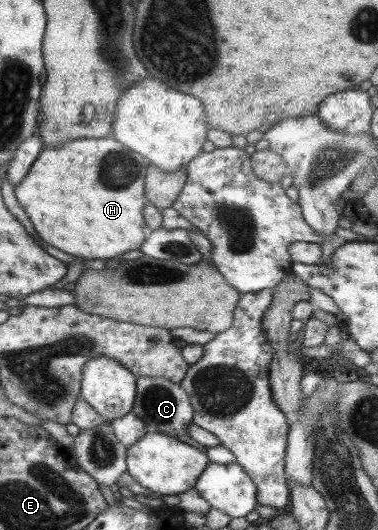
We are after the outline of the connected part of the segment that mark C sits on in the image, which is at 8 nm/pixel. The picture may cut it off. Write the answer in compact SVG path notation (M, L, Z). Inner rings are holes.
M138 377L135 392L131 411L145 422L148 433L158 431L173 437L185 434L185 426L192 422L193 411L179 383L171 383L162 377Z

